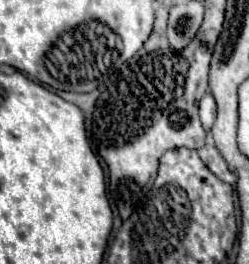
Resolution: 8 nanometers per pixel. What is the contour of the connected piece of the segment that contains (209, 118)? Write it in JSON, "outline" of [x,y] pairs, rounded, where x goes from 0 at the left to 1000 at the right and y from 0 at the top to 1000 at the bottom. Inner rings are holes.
{"outline":[[[827,360],[803,383],[803,436],[811,436],[811,466],[819,466],[819,489],[835,496],[835,534],[843,534],[843,489],[867,451],[867,390],[859,390],[851,360]]]}

